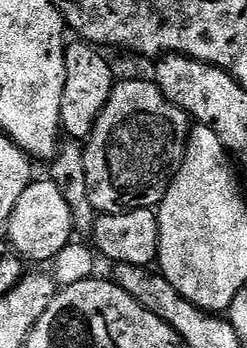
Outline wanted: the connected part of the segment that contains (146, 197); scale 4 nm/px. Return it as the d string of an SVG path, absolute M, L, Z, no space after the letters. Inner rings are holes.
M124 79L115 84L110 101L102 109L94 129L89 133L84 148L86 165L86 189L90 189L90 201L98 213L117 215L150 207L159 208L168 191L168 185L176 177L184 162L184 151L188 148L189 116L178 109L156 86L155 82L144 79Z

